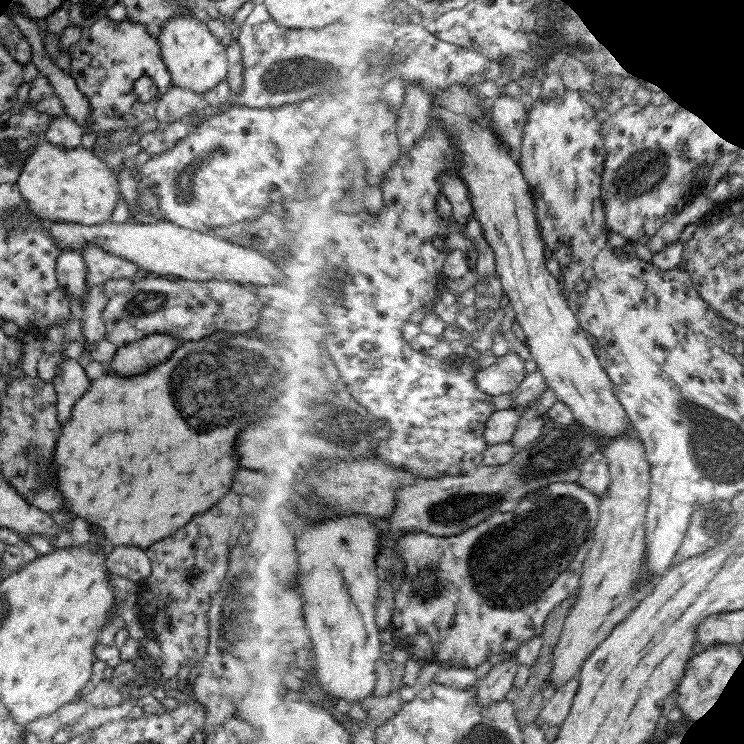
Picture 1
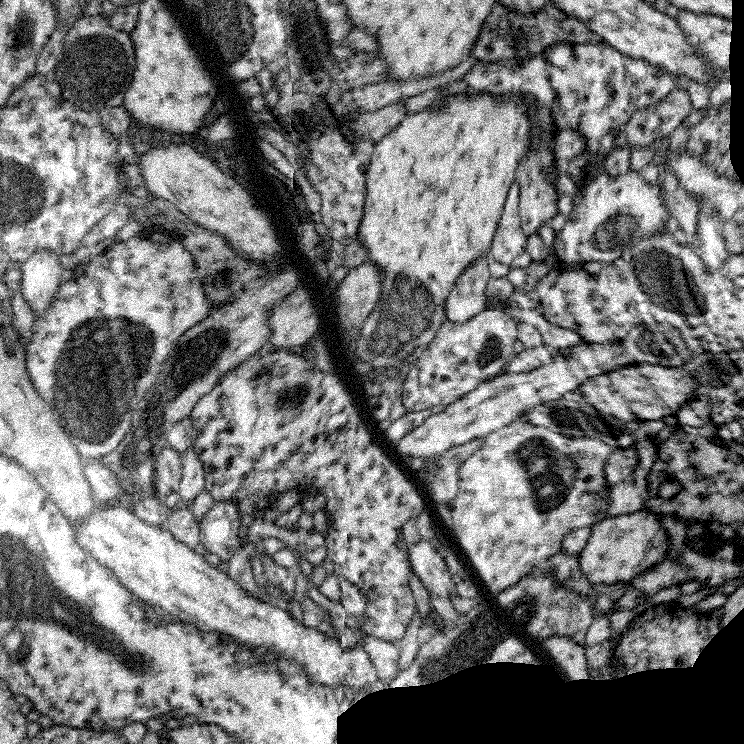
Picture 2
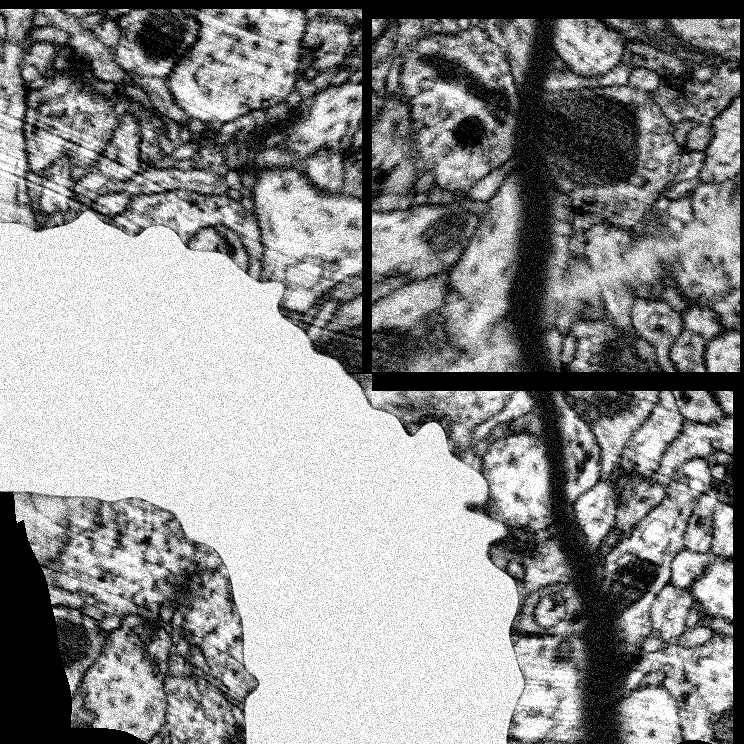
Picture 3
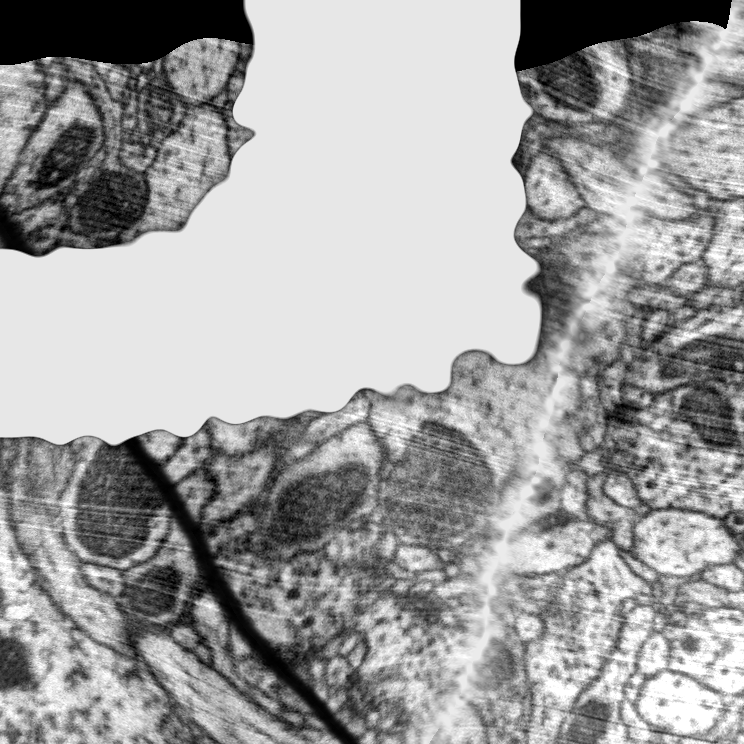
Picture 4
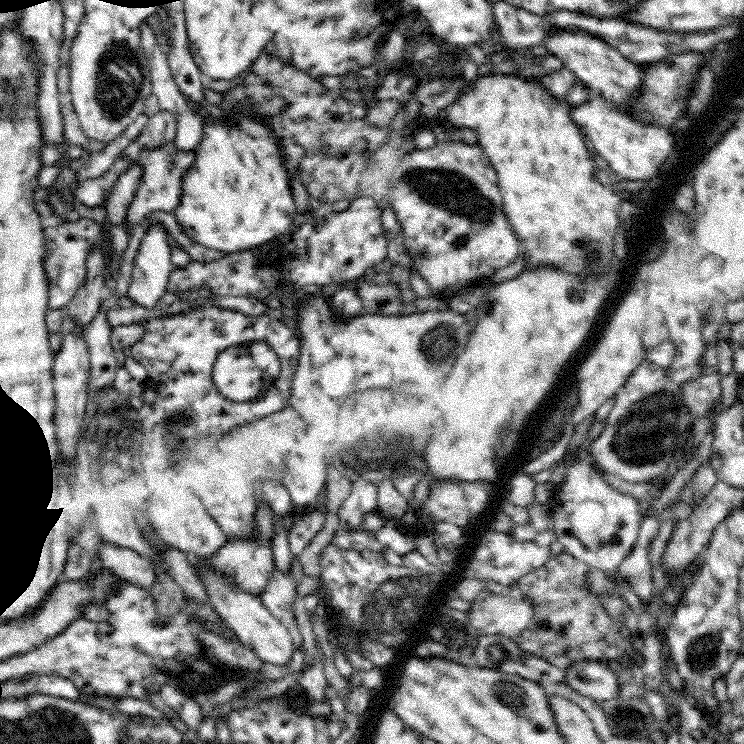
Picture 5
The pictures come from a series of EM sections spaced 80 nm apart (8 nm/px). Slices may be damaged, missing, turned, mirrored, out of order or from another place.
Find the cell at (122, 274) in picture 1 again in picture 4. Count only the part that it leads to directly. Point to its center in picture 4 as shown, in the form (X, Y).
(619, 519)

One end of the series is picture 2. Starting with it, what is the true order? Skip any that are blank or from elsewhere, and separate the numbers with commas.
2, 1, 4, 3, 5

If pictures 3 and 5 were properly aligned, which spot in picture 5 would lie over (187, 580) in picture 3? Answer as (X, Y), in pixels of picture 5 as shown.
(210, 677)

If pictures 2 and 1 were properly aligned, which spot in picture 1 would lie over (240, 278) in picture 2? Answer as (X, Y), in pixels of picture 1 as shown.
(381, 555)

